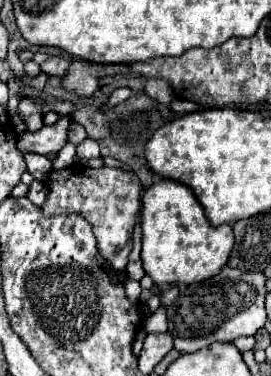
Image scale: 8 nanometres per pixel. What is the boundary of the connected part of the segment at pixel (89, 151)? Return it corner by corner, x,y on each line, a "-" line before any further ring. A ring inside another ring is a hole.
87,138
85,142
81,142
77,146
77,160
87,162
87,160
93,160
93,158
99,158
99,144
93,138

